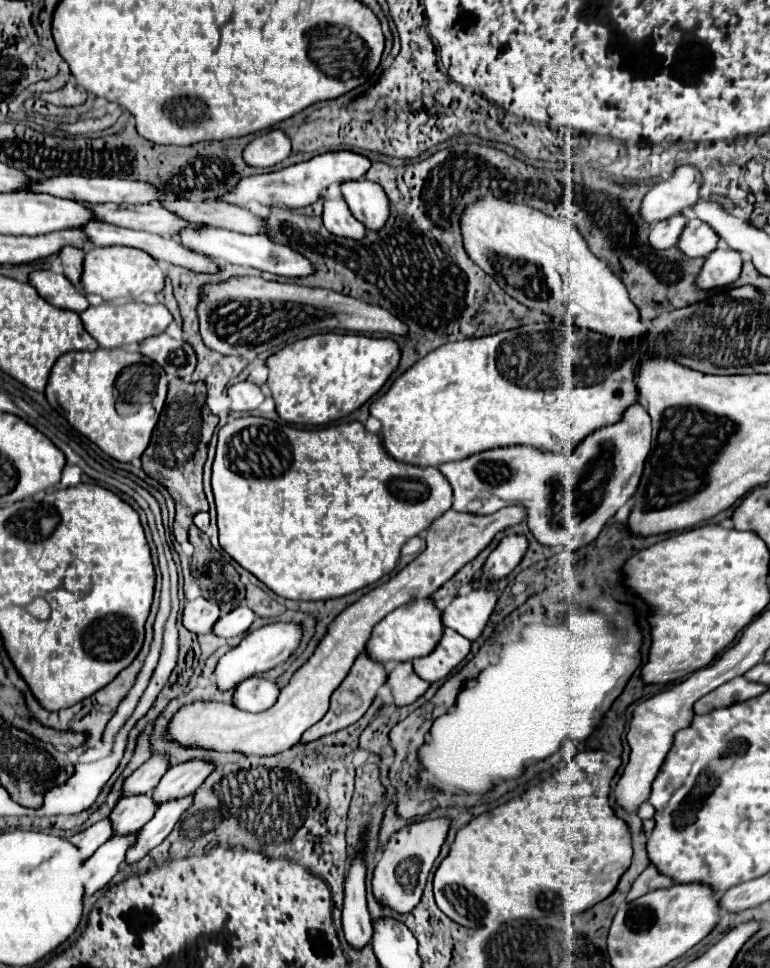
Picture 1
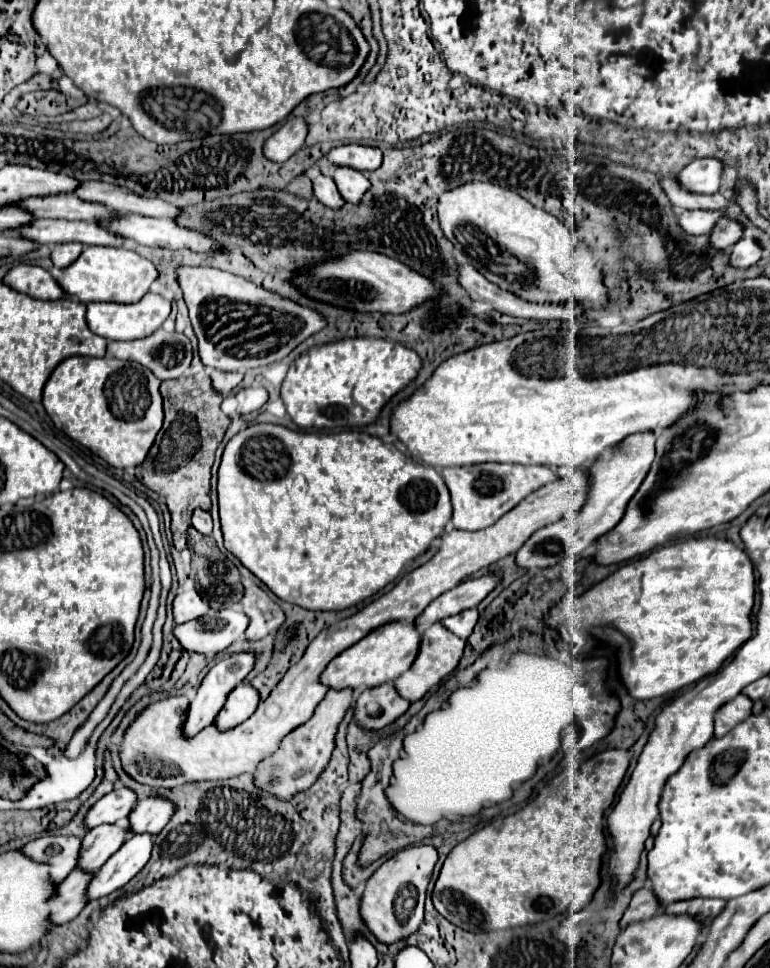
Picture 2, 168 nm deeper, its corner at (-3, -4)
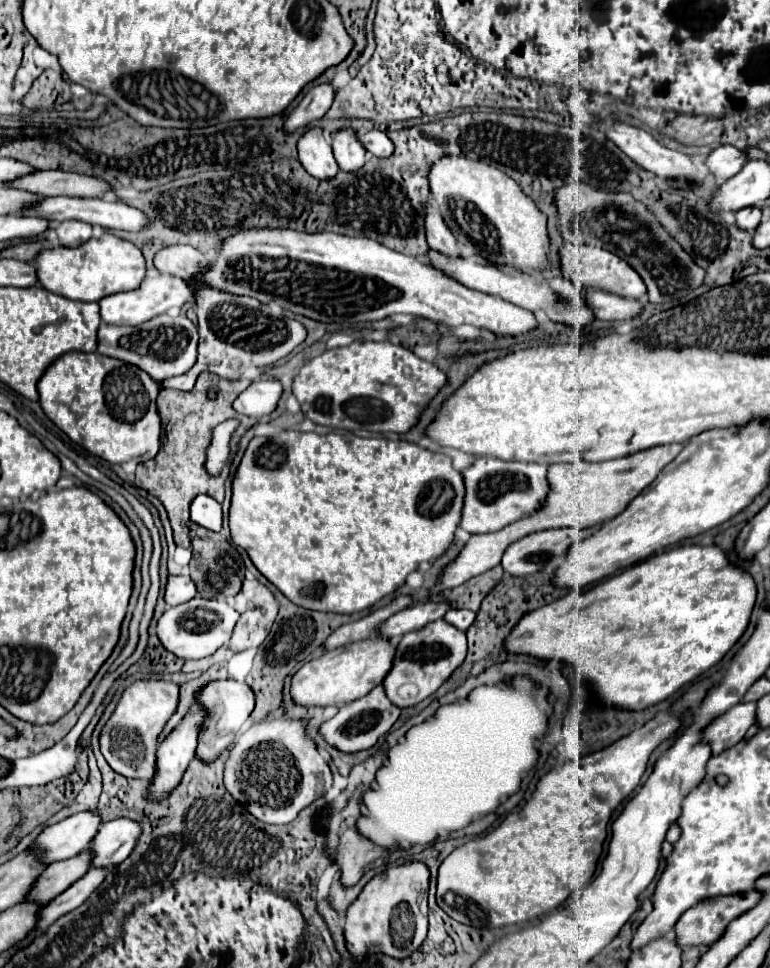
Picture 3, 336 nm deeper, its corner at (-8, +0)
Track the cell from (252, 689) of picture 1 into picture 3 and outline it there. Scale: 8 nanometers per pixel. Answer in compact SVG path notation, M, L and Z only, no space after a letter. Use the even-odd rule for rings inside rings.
M216 680L210 682L204 690L200 690L200 704L208 708L208 718L202 726L202 732L198 736L198 750L196 754L202 756L206 762L214 760L224 748L228 748L234 742L236 732L242 728L242 724L250 718L254 704L256 704L256 696L252 692L252 688L248 684L240 684L234 680Z

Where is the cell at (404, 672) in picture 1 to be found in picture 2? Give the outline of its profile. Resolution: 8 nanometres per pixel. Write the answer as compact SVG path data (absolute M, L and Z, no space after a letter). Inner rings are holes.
M391 684L363 690L353 706L353 720L363 730L381 730L395 722L409 708L407 700L401 700L393 692Z

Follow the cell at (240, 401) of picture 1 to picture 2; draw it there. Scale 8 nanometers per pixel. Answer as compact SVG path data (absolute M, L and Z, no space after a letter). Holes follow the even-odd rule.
M245 388L237 392L237 400L239 400L239 412L249 414L261 408L259 402L267 400L267 390L265 388Z

